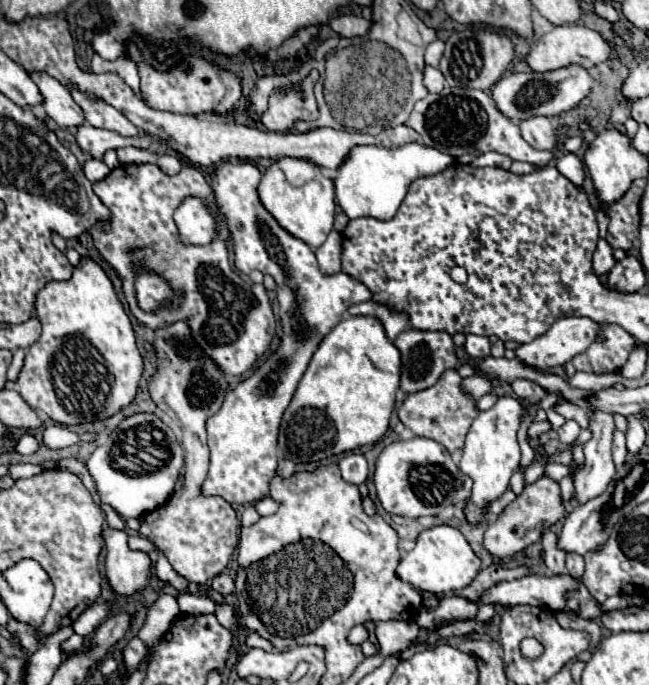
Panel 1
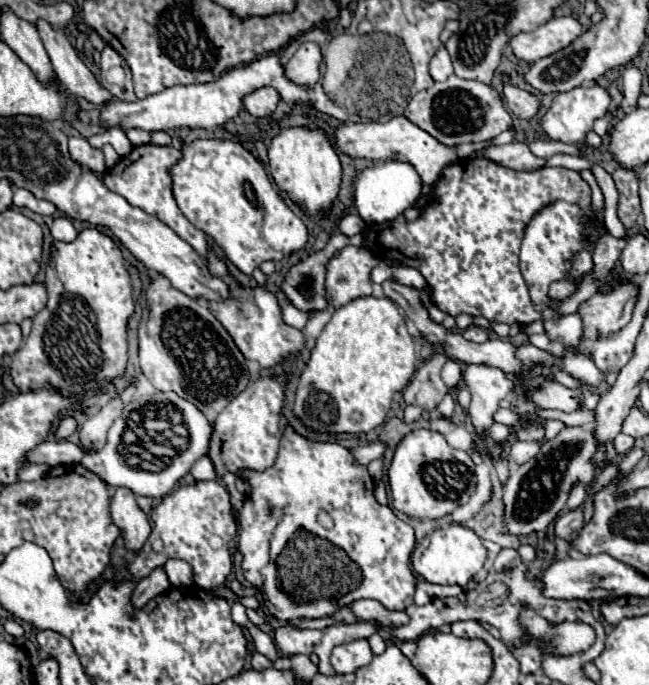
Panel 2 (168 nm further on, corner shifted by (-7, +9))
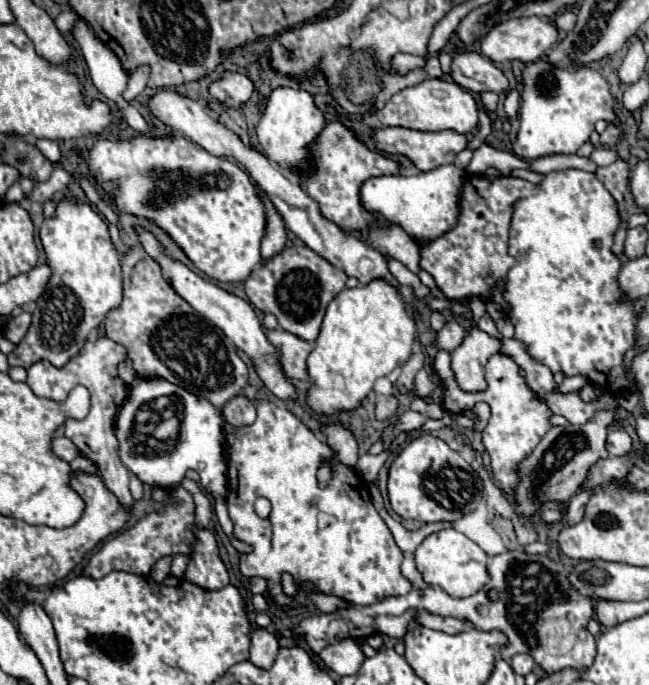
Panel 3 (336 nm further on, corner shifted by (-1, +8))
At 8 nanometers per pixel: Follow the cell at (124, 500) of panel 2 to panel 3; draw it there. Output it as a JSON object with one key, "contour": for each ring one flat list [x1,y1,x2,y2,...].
{"contour":[[97,337,87,339,83,349,63,365,63,369,55,369,49,361,37,361,27,369,27,385,37,397,53,399,57,403,63,403,69,391,75,385,85,385,91,393,91,409,85,419,67,419,65,421,65,437,69,437,79,451,89,457,97,467,99,473,107,485,109,491,113,491,123,505,133,505,133,497,129,493,129,469,119,461,119,441,115,437,115,415,119,405,125,401,129,387,119,379,117,367,119,363,127,361,127,351,123,345,111,341,109,337]]}

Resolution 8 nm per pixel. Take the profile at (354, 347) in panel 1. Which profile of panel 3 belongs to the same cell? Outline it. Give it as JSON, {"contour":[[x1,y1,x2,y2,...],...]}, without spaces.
{"contour":[[375,279,367,285,343,289,329,303,315,349,307,359,313,381,307,405,319,415,357,407,369,395,375,379,389,375,409,359,413,341,415,319,397,287,385,279]]}

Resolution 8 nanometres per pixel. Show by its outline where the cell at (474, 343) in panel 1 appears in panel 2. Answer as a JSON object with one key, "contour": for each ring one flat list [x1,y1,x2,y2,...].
{"contour":[[469,326,469,328,463,332,463,336,465,336,465,340,471,340,471,342,485,342,485,340,489,340,487,330,483,330,483,328,479,328,479,326]]}

